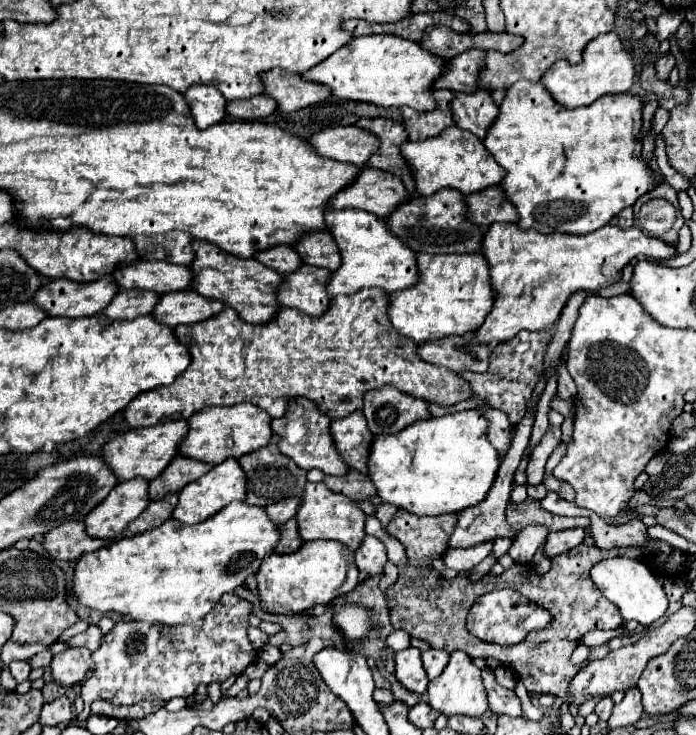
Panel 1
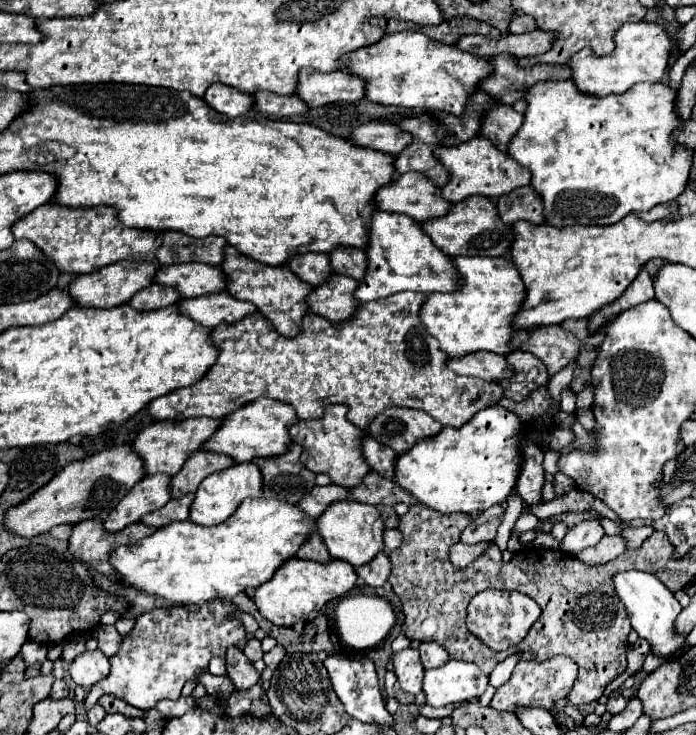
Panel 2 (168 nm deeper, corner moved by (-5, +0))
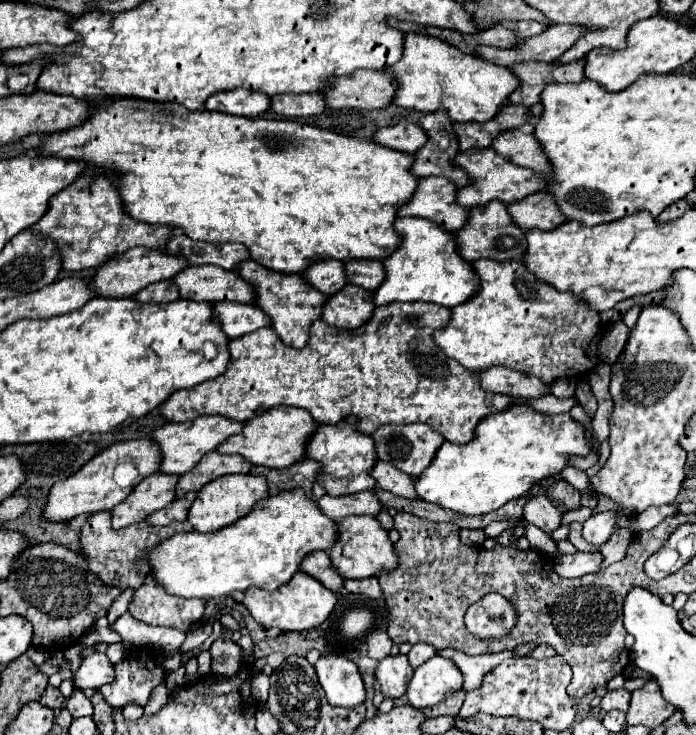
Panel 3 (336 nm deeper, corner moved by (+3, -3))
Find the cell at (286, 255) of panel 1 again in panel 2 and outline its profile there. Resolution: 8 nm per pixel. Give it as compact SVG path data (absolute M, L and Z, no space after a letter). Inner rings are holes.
M307 253L307 255L297 255L293 257L287 267L303 281L311 281L309 285L317 287L323 281L327 281L327 277L333 273L329 257L325 253Z

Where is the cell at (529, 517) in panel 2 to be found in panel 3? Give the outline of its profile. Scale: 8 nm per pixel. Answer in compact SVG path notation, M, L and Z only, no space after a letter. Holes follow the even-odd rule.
M525 524L525 538L529 540L531 548L545 552L545 554L551 554L551 556L557 556L555 540L547 532L543 532L541 528L535 528L533 524Z

